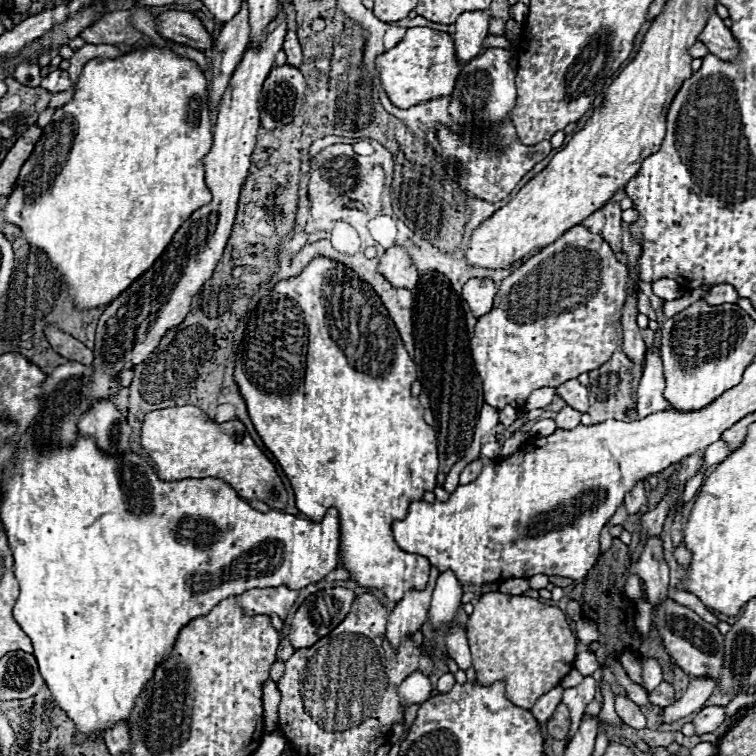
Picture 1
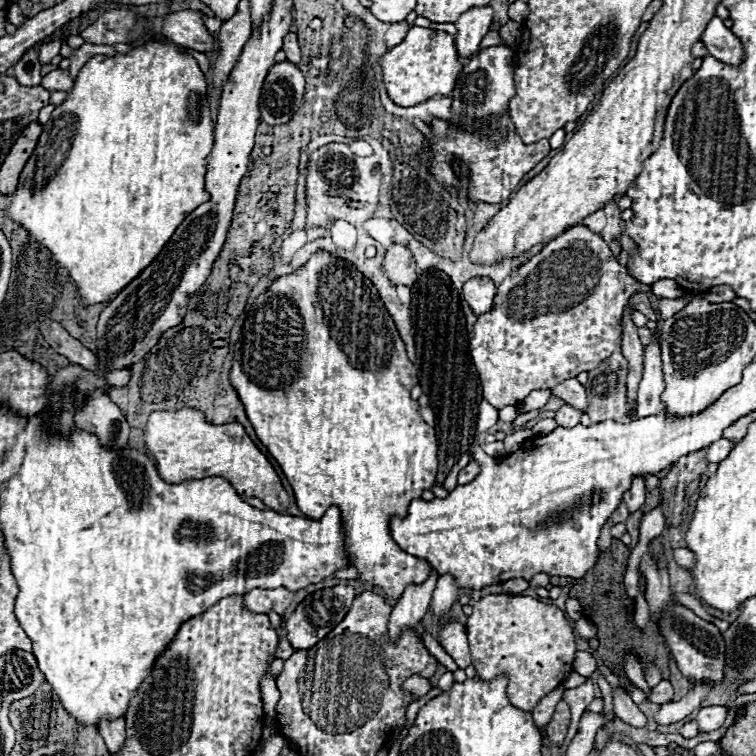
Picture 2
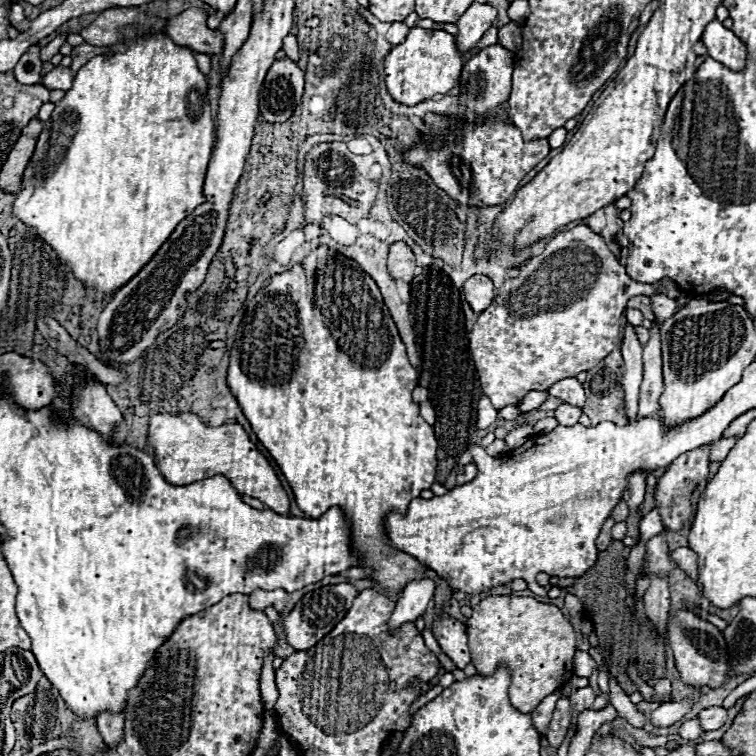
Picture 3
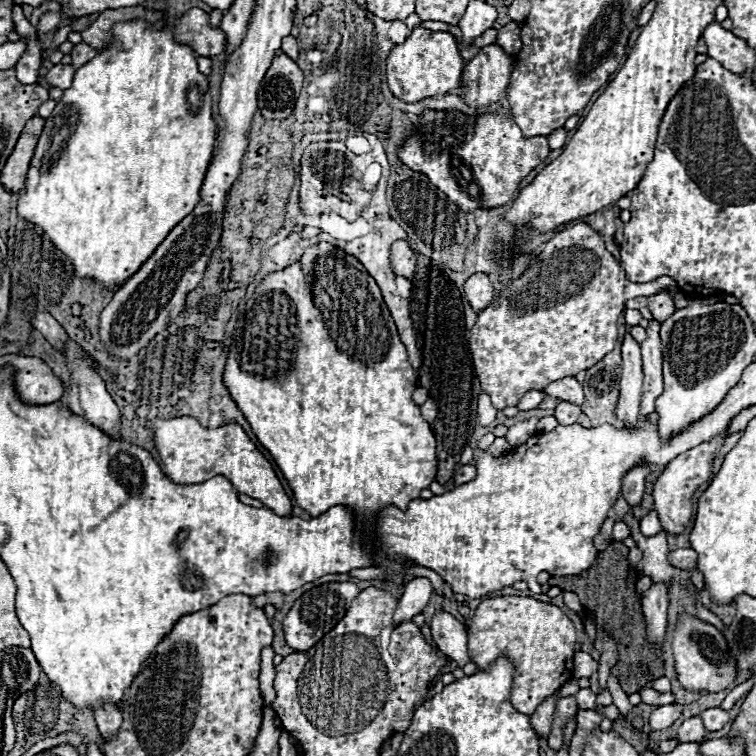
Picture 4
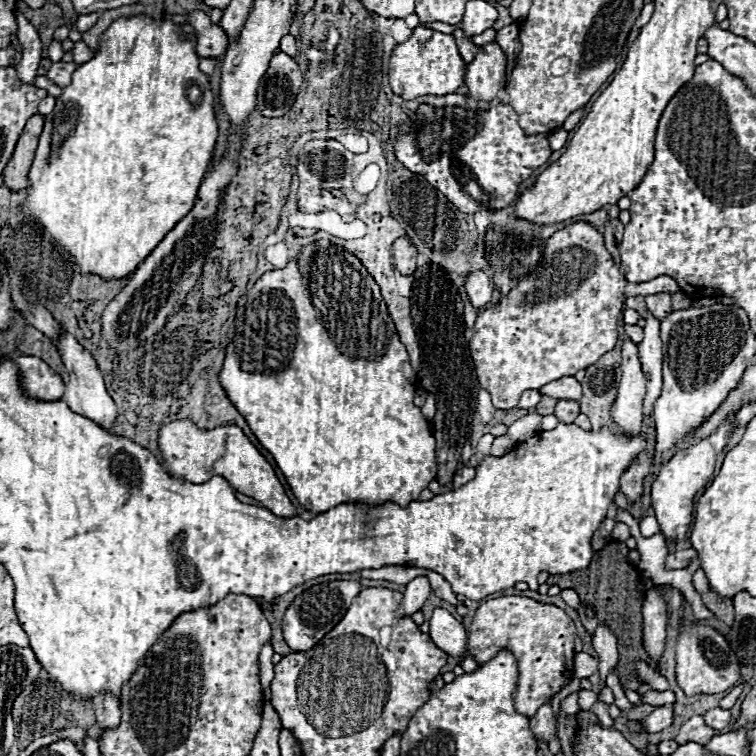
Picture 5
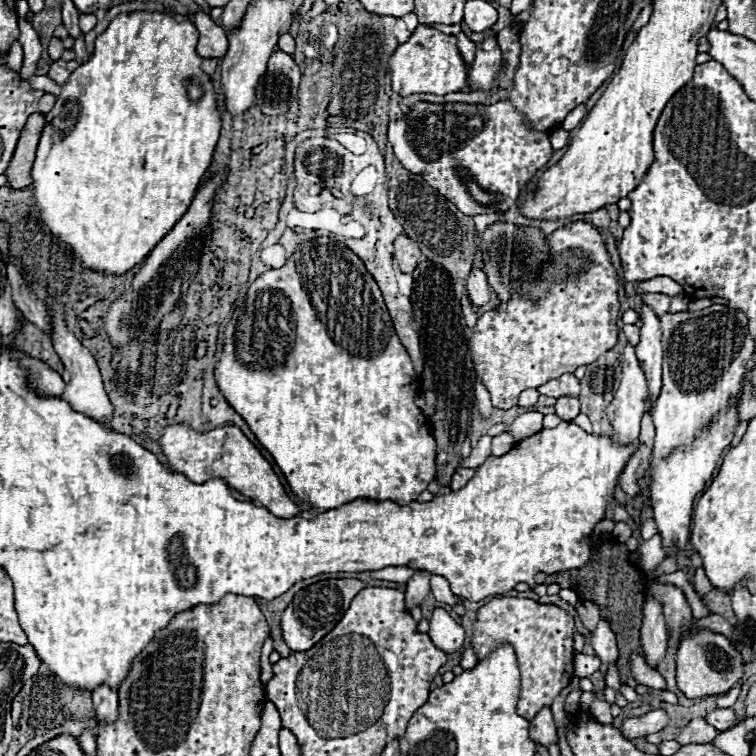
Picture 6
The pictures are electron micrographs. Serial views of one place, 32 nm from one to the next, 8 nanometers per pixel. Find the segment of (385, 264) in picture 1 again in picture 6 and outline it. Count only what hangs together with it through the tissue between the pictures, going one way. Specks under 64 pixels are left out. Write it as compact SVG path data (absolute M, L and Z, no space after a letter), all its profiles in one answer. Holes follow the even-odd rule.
M406 234L396 238L396 242L394 242L394 260L396 260L402 274L412 274L414 268L418 266L418 258L420 258L420 250Z

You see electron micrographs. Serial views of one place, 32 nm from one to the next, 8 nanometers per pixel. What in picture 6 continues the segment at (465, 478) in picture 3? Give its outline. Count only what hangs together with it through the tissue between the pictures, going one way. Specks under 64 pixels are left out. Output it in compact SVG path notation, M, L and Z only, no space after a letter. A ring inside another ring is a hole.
M458 468L456 470L456 474L452 476L452 490L456 492L458 488L462 488L462 486L466 486L468 484L468 480L474 476L474 470L472 468Z

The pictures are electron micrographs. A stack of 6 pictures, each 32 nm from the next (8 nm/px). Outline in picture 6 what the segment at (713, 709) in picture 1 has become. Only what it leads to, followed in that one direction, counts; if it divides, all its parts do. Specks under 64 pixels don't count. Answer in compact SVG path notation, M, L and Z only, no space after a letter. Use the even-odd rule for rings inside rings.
M716 708L716 710L708 712L706 722L708 722L710 726L714 726L716 730L724 732L724 730L736 726L736 724L738 724L738 718L736 718L736 714L732 712L732 708Z

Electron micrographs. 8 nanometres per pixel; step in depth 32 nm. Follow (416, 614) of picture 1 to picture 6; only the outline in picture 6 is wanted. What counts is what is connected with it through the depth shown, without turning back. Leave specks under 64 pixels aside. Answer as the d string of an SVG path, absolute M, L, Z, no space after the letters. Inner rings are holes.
M420 572L414 578L410 578L410 582L406 584L406 612L410 612L414 606L420 606L422 600L428 596L430 592L430 574L428 572Z

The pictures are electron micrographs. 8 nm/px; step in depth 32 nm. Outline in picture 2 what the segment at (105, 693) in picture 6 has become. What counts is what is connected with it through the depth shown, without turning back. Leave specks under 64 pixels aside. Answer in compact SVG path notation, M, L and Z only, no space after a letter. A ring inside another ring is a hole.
M124 718L112 720L112 722L102 722L100 724L100 734L102 734L108 750L112 754L116 754L126 744L126 724L124 724Z

